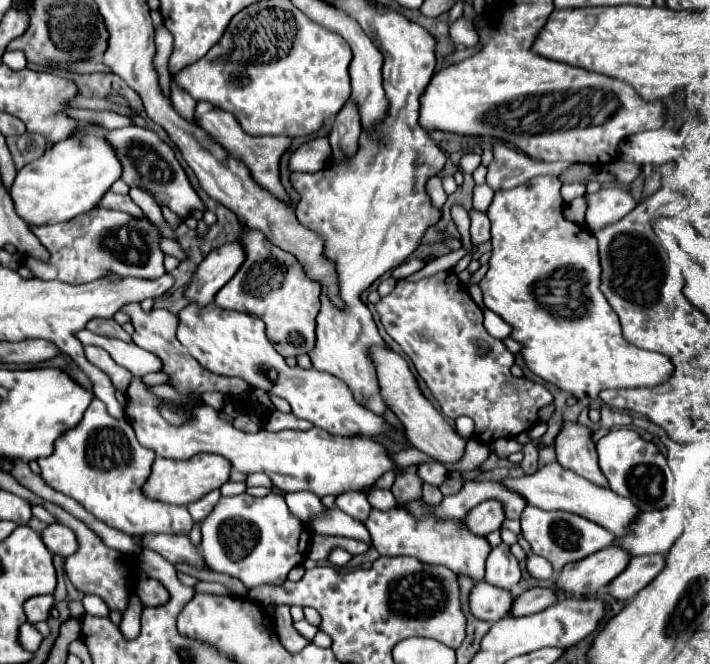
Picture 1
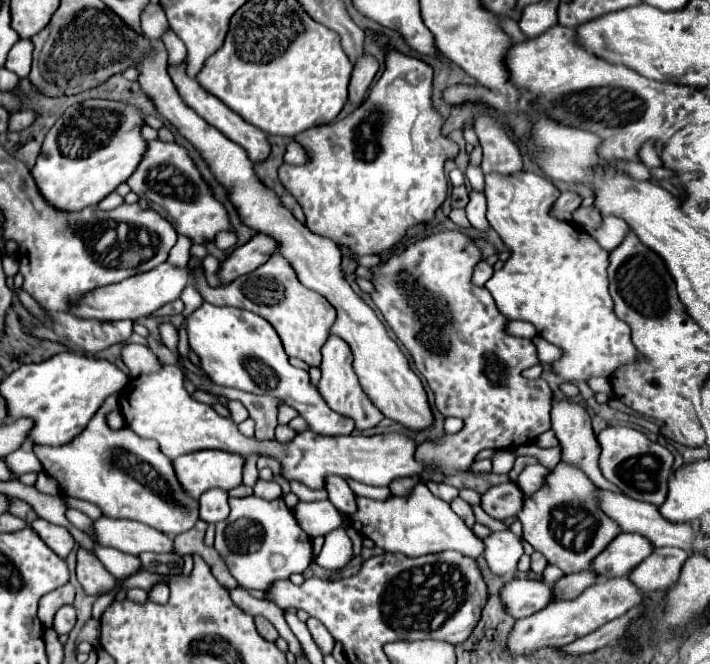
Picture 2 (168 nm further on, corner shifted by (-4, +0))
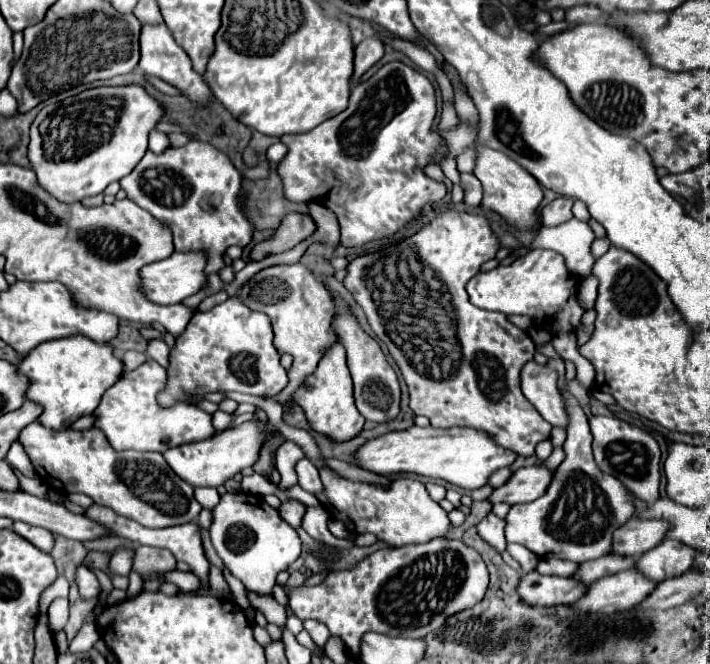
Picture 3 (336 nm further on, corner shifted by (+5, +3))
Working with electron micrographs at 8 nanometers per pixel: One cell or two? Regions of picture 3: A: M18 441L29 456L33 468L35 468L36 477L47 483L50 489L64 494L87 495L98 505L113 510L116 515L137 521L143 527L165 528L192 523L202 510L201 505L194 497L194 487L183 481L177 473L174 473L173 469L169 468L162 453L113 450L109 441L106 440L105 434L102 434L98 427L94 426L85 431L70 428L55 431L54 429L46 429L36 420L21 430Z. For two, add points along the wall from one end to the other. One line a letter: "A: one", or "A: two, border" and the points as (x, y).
A: one

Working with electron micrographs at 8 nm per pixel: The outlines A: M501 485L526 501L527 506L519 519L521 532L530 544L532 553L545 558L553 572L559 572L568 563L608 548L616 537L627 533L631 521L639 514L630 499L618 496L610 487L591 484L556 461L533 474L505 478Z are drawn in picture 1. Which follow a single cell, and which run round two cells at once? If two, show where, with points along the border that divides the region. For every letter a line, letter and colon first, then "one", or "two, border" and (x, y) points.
A: two, border (527, 505), (547, 510), (570, 511), (598, 523), (617, 536)

